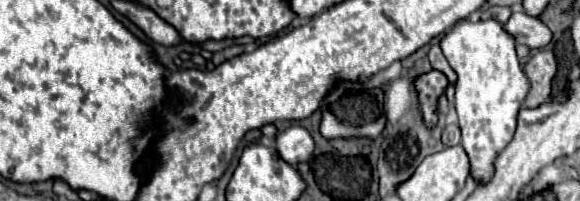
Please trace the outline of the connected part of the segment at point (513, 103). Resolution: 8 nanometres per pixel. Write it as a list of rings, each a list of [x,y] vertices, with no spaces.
[[[489,20],[457,22],[441,40],[443,54],[457,74],[455,110],[461,128],[461,146],[471,164],[469,176],[475,184],[487,184],[493,176],[493,162],[515,134],[517,112],[529,94],[529,80],[515,54],[515,40],[505,28]]]

